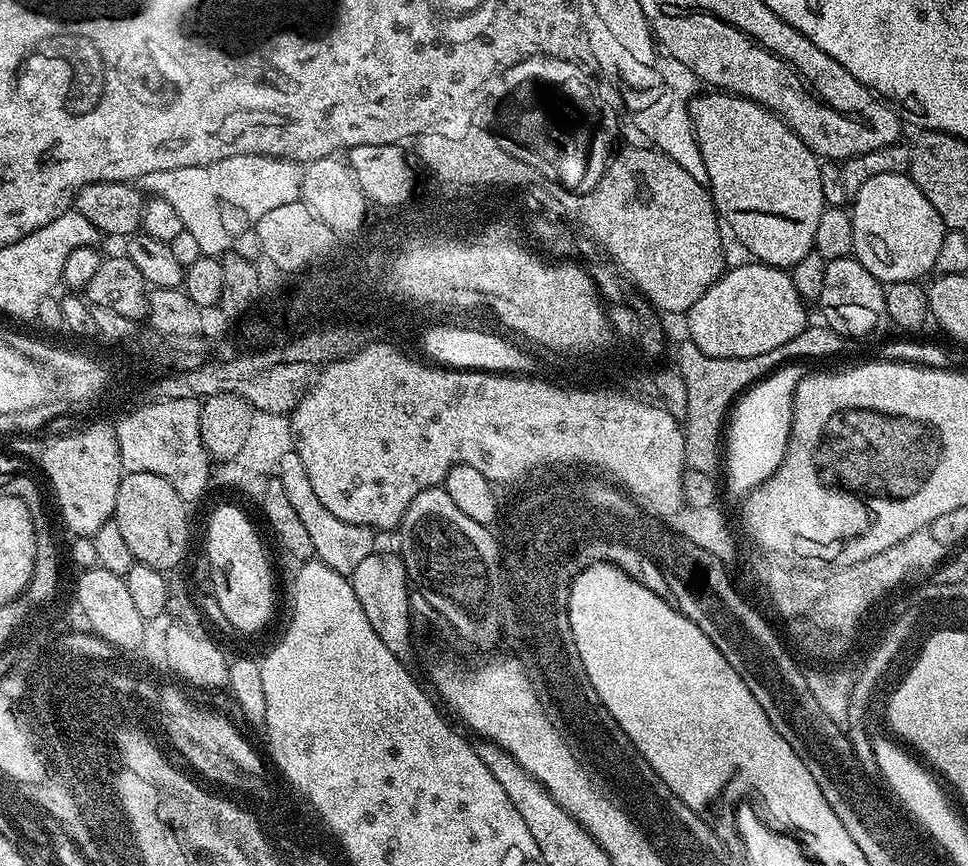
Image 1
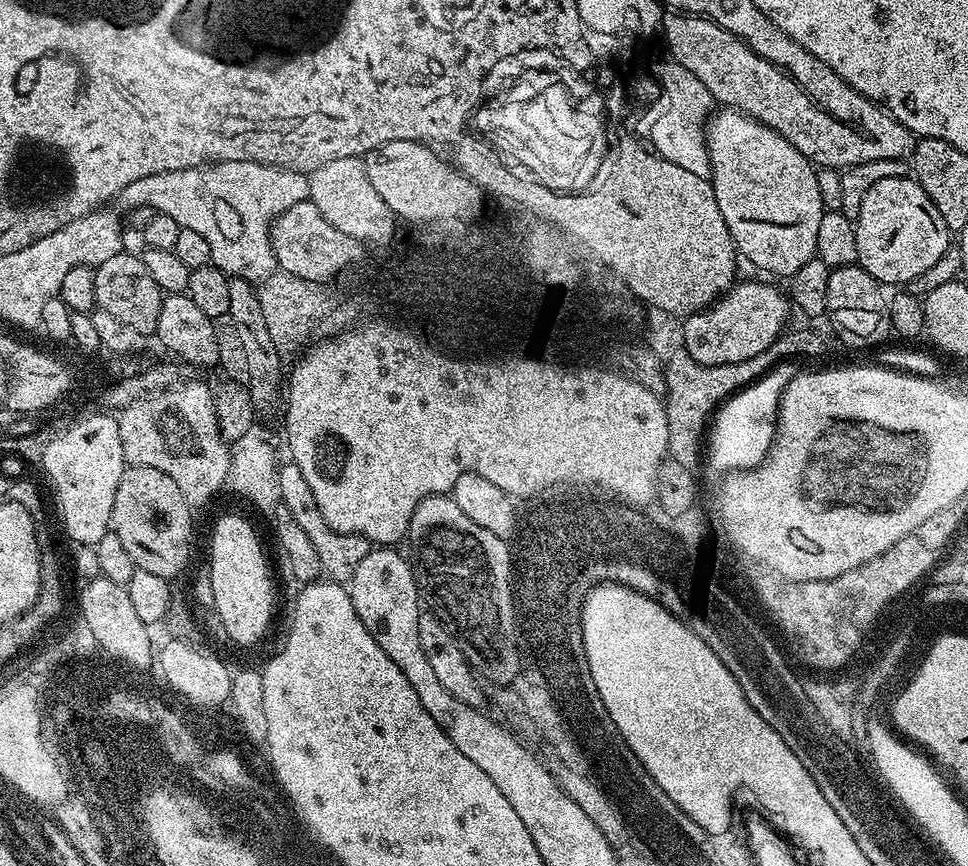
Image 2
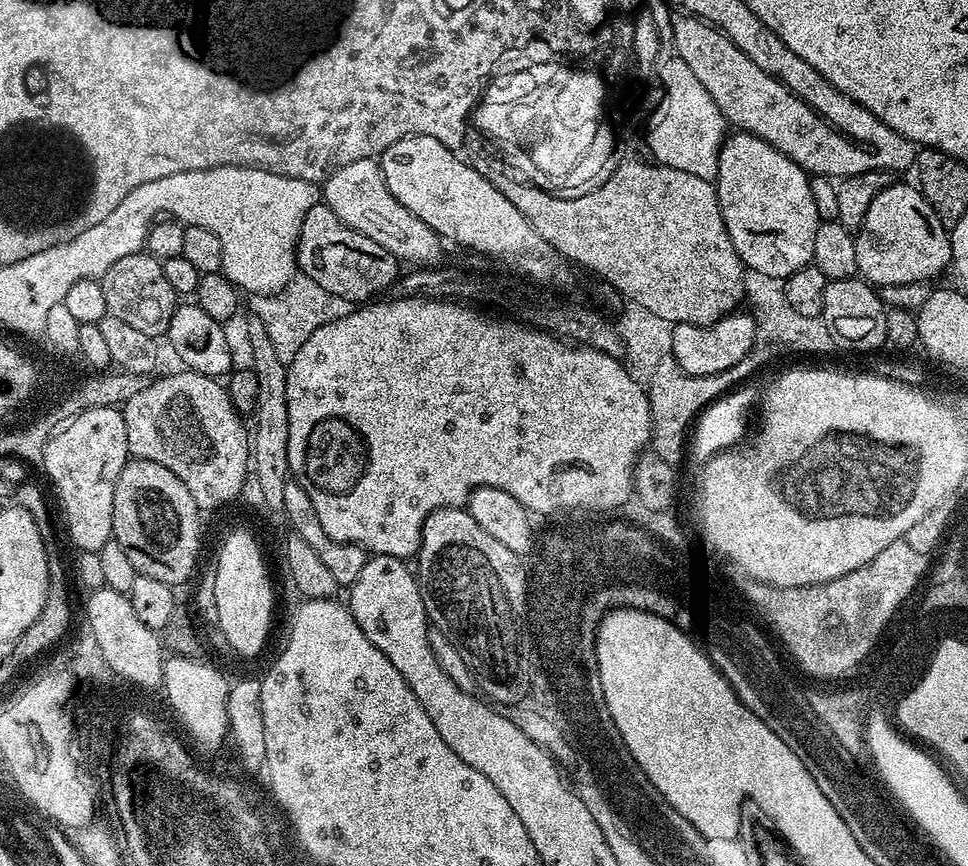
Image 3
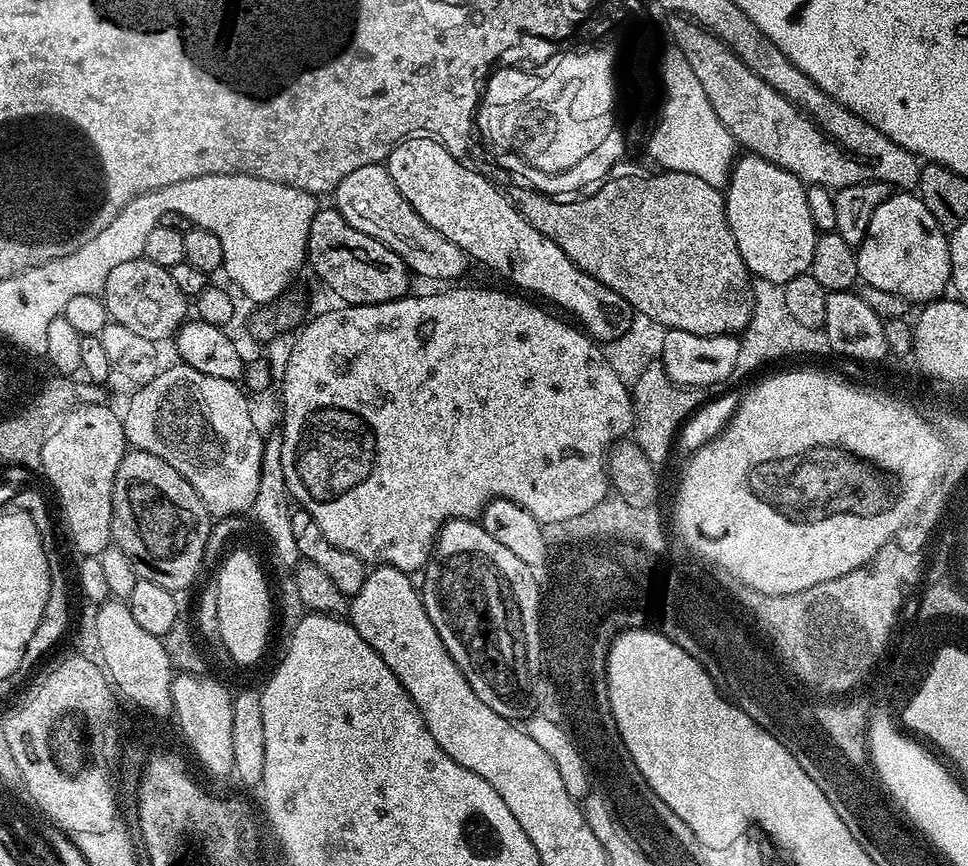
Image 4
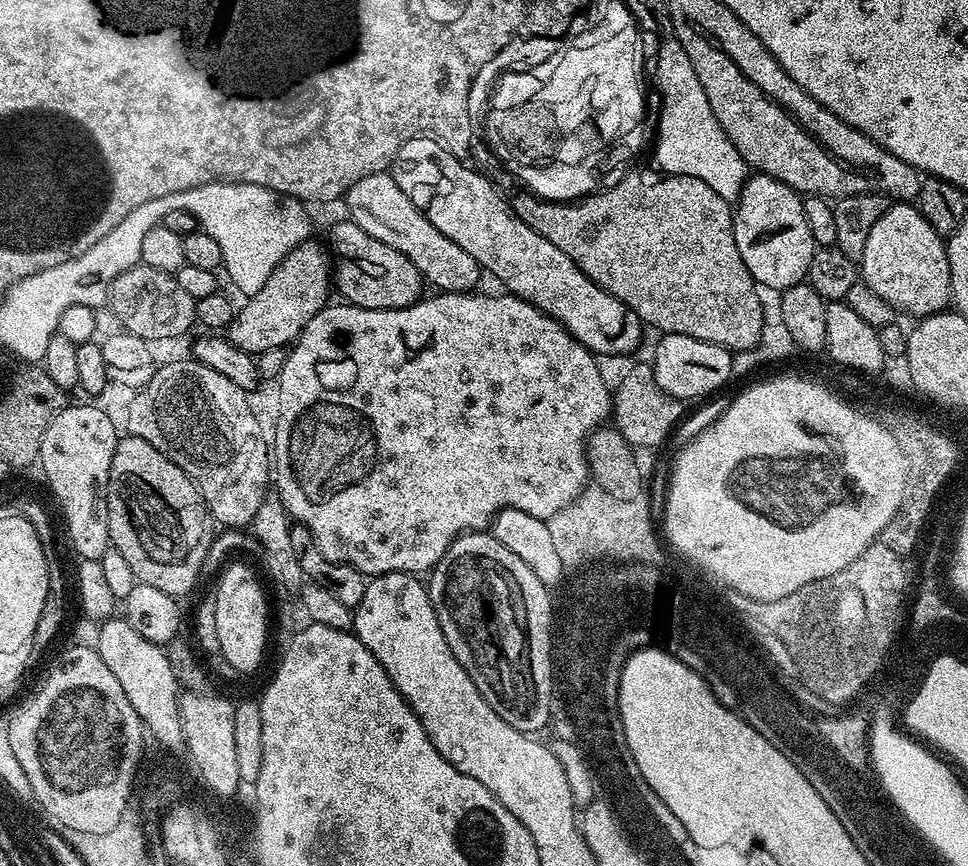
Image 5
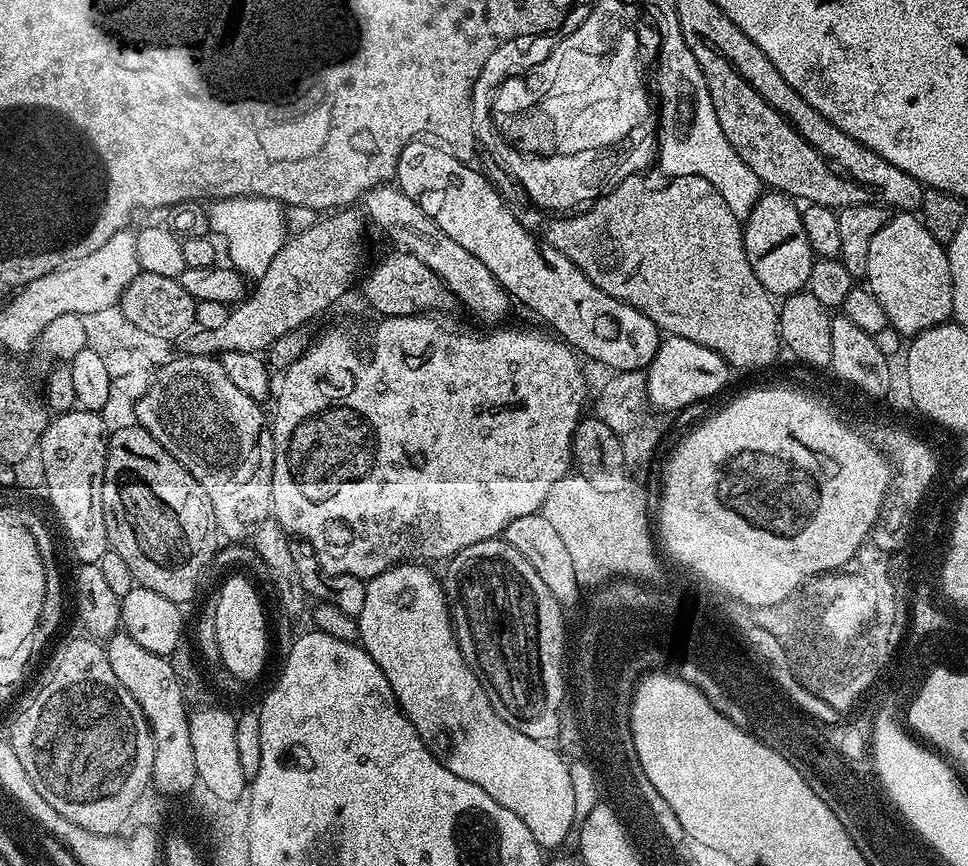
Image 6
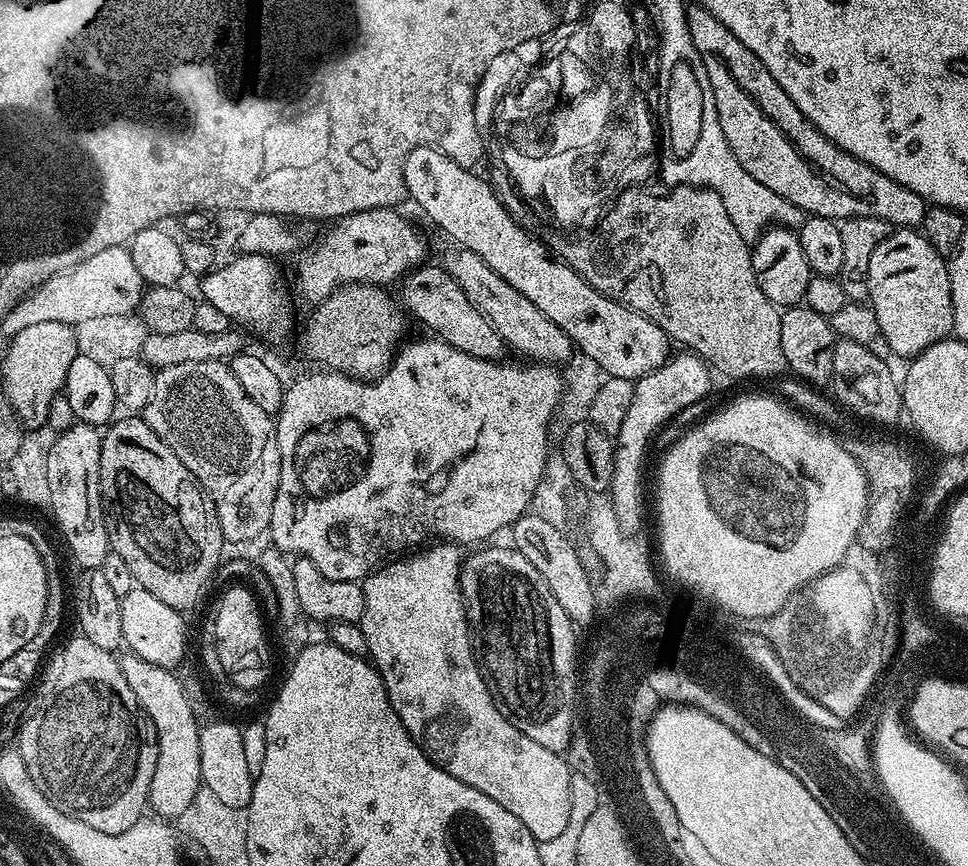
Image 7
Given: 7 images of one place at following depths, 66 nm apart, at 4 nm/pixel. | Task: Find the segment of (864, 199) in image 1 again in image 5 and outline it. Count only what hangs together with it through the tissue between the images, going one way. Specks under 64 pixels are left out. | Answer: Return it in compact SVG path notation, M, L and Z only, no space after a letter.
M908 202L893 203L886 214L882 214L882 218L878 218L874 226L870 226L870 238L866 238L866 250L862 250L858 272L863 282L878 297L884 298L897 313L905 312L911 318L923 318L943 312L949 307L952 298L952 271L945 241L930 226L920 209Z

